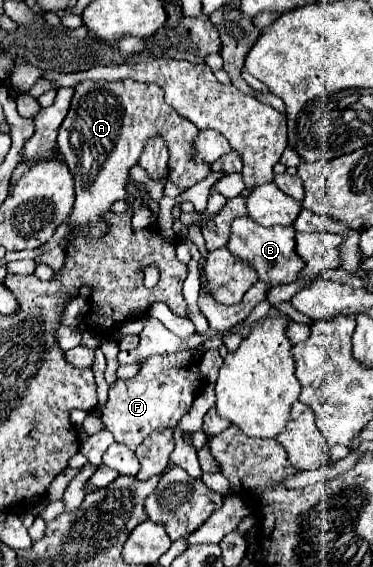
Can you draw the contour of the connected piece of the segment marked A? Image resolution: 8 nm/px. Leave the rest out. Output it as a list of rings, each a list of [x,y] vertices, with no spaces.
[[[130,78],[116,82],[80,82],[56,138],[60,152],[74,174],[76,188],[74,212],[68,220],[72,230],[66,236],[66,242],[60,244],[64,252],[70,250],[72,238],[82,228],[88,228],[88,240],[100,240],[106,236],[108,222],[104,216],[112,212],[112,206],[118,200],[126,202],[130,170],[138,164],[148,138],[160,136],[166,142],[170,152],[170,182],[174,182],[180,190],[188,190],[210,176],[210,164],[194,160],[194,140],[198,132],[200,130],[190,120],[178,116],[178,112],[164,102],[164,92],[156,84],[134,82]]]

